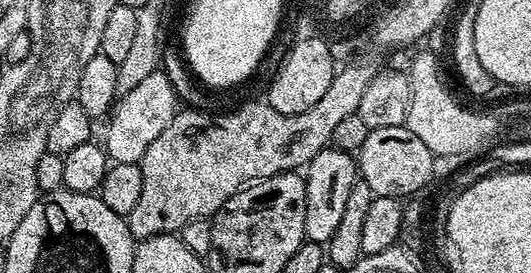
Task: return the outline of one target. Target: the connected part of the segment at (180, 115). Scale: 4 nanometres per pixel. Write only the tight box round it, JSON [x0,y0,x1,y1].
[129,63,375,239]

